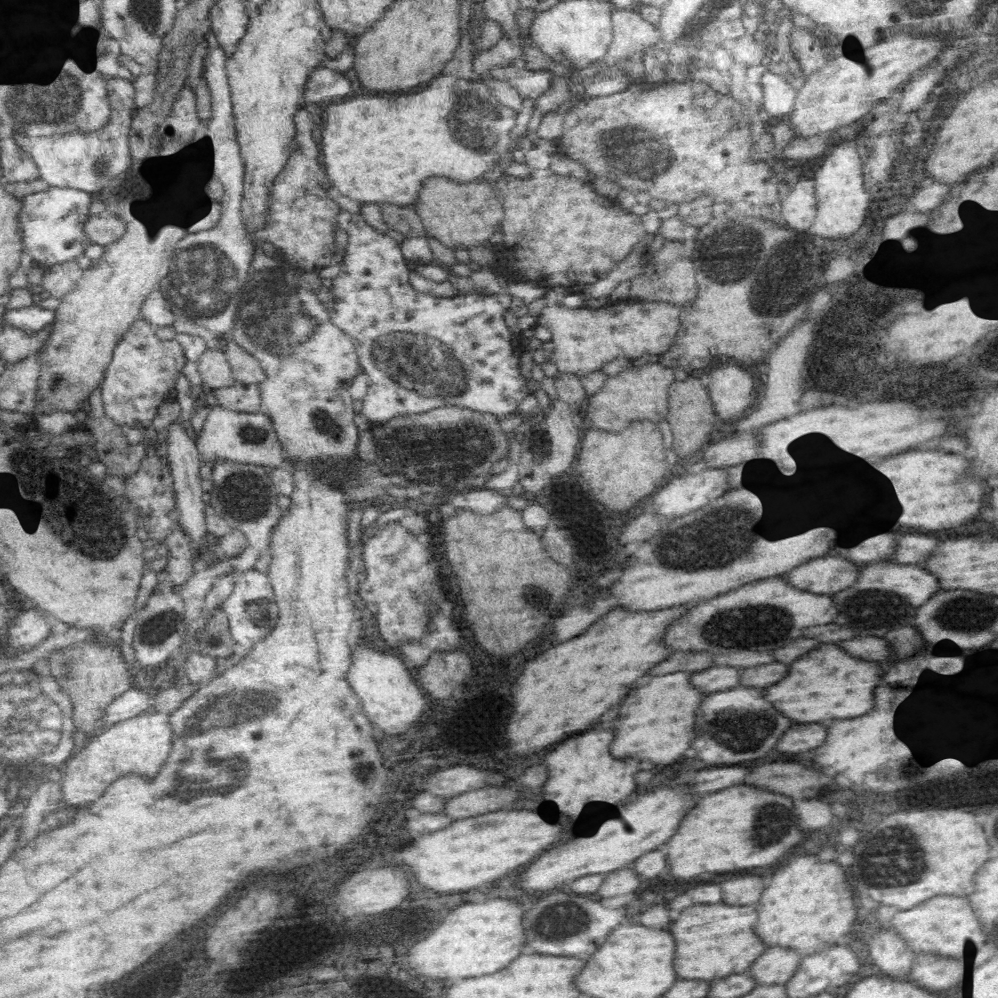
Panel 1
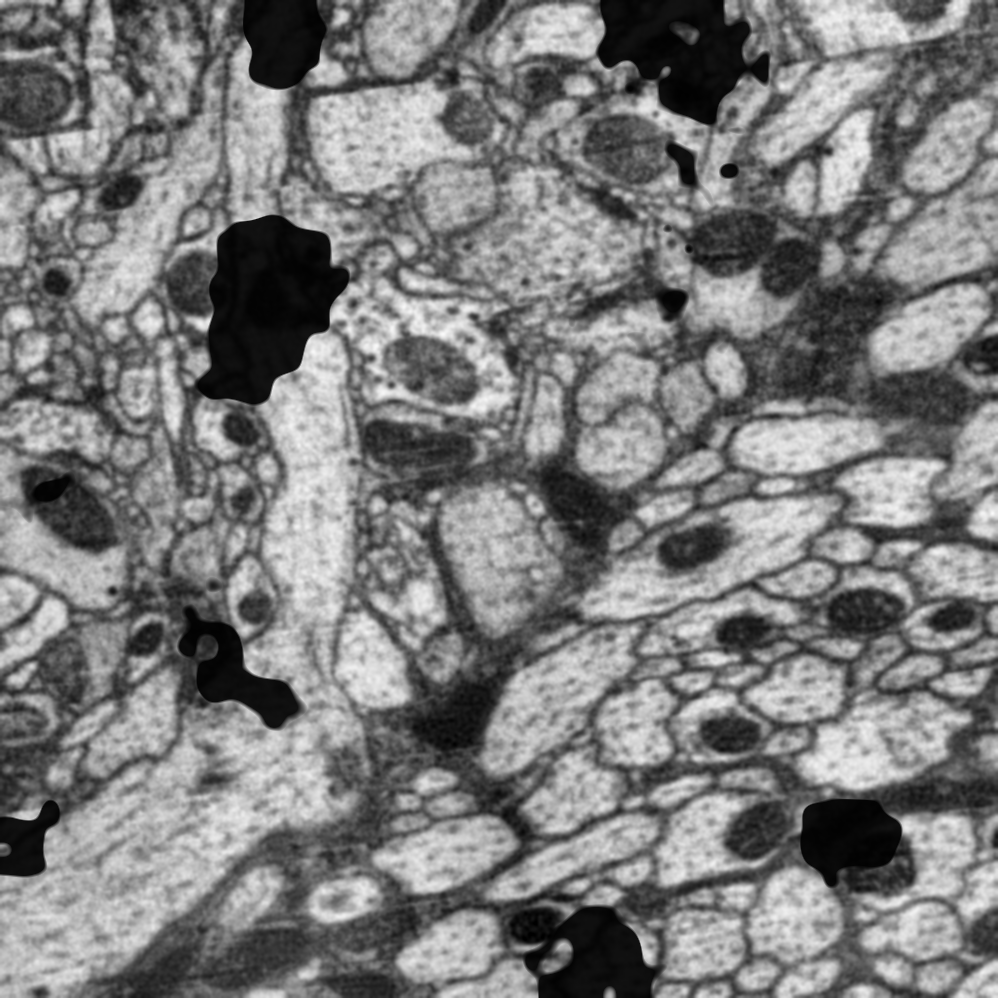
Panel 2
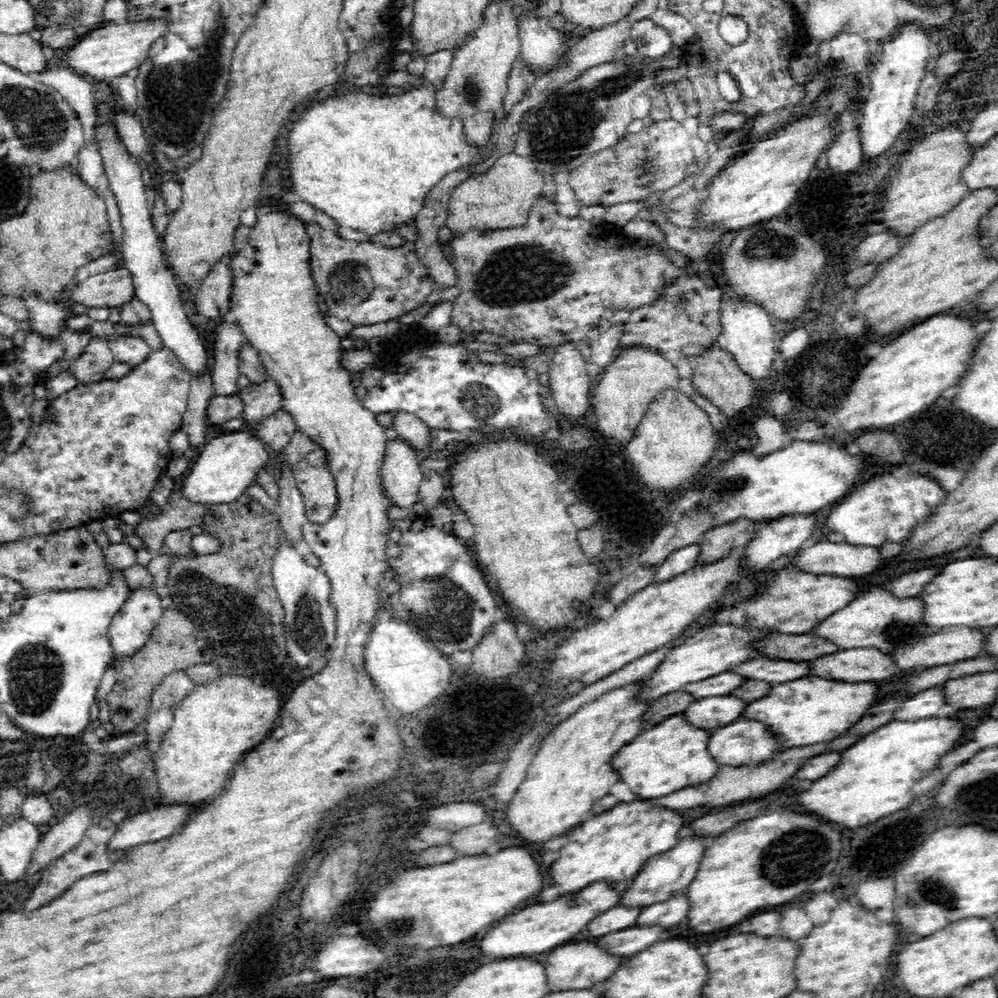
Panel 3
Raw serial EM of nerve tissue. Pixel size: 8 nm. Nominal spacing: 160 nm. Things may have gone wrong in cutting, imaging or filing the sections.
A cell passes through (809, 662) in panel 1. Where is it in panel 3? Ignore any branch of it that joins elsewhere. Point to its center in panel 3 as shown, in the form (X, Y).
(812, 710)

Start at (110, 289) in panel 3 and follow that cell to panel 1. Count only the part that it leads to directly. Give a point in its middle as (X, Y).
(103, 229)

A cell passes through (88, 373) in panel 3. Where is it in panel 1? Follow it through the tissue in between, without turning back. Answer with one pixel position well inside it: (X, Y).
(17, 390)

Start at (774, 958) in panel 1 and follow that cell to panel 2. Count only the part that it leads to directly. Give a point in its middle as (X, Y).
(757, 976)

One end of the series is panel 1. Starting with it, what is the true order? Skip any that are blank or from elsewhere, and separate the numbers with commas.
1, 2, 3

